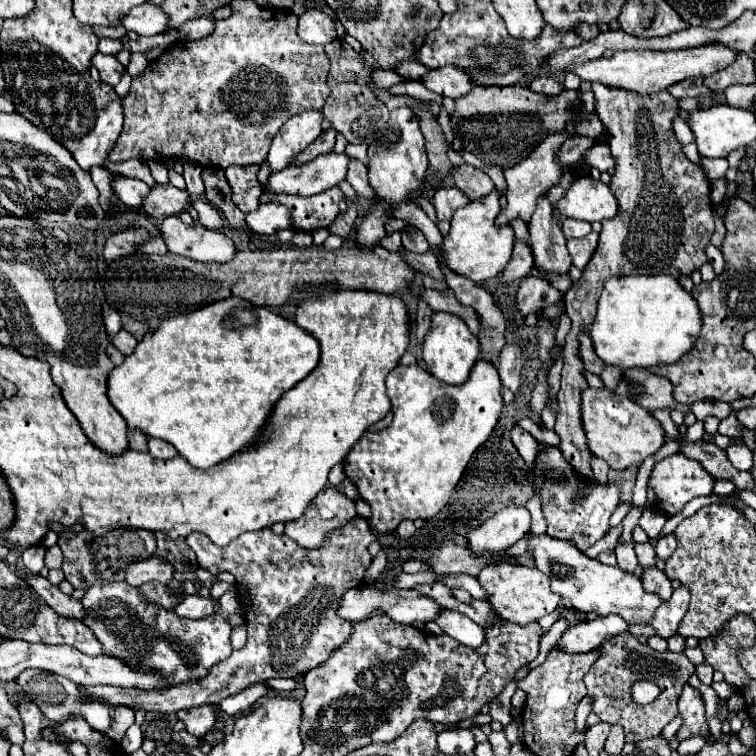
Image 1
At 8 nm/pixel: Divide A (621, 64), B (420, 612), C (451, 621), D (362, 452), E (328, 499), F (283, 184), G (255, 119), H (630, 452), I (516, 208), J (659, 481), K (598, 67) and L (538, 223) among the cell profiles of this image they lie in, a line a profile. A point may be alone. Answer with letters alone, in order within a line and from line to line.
A K
B
C
D
E
F
G
H
I
J
L

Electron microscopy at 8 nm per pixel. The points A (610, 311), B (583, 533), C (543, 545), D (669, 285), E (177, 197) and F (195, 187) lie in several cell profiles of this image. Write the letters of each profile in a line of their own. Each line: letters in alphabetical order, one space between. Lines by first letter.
A D
B
C
E
F

